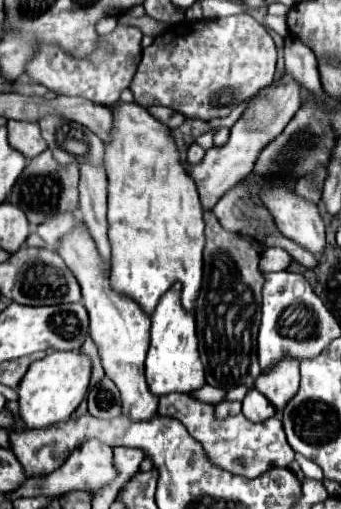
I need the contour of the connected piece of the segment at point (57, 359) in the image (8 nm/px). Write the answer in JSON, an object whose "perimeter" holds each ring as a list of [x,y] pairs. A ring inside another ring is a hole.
{"perimeter":[[[51,352],[31,362],[19,384],[19,412],[27,428],[47,428],[71,418],[75,408],[87,394],[91,380],[91,358],[81,352]]]}

